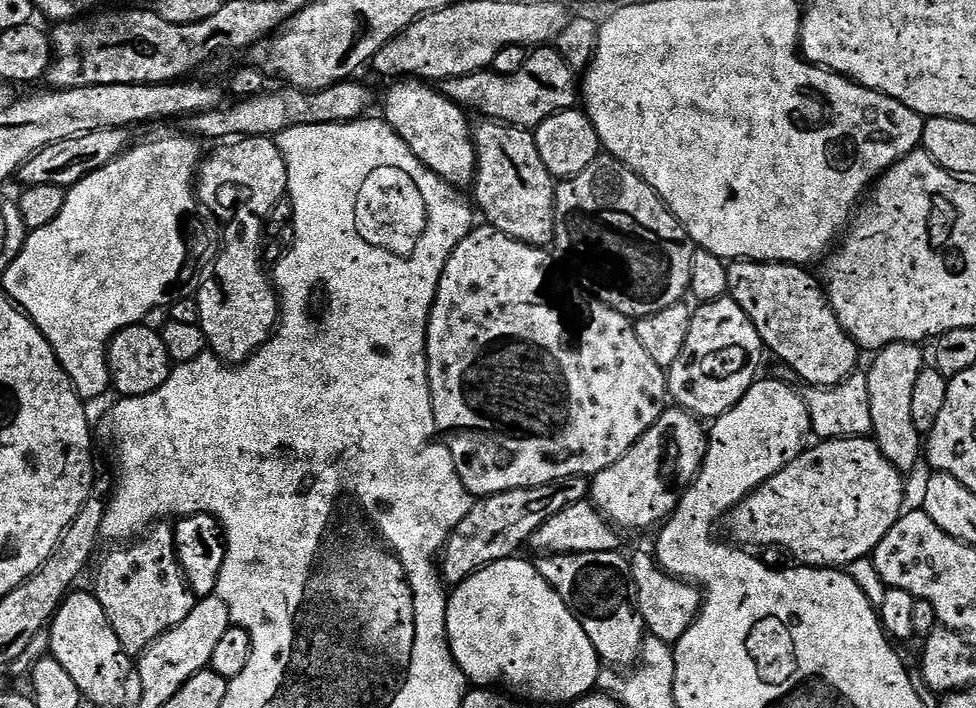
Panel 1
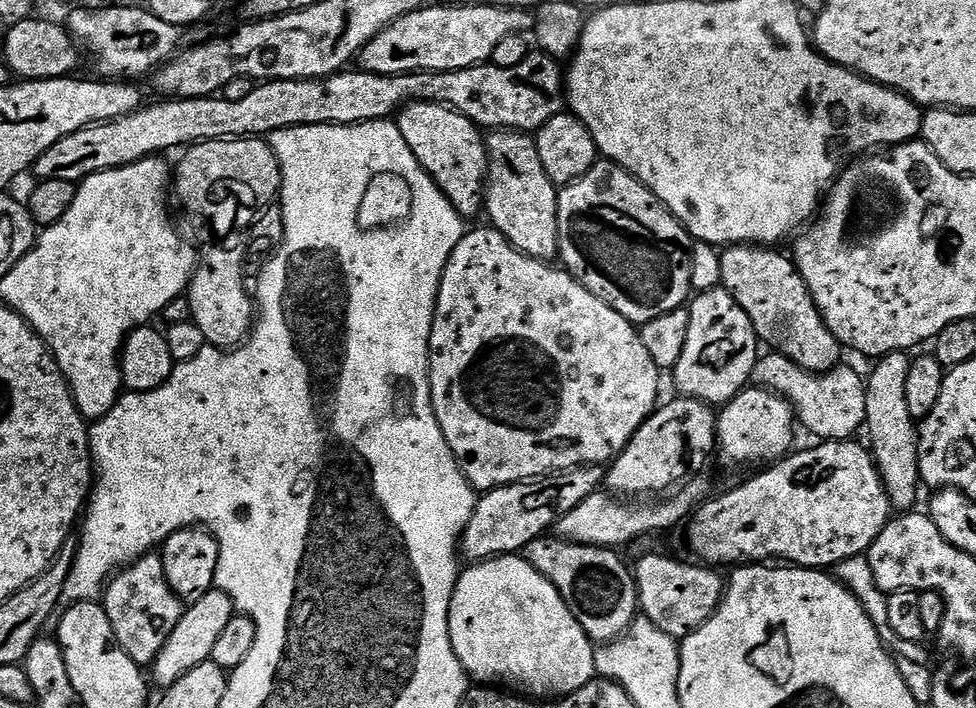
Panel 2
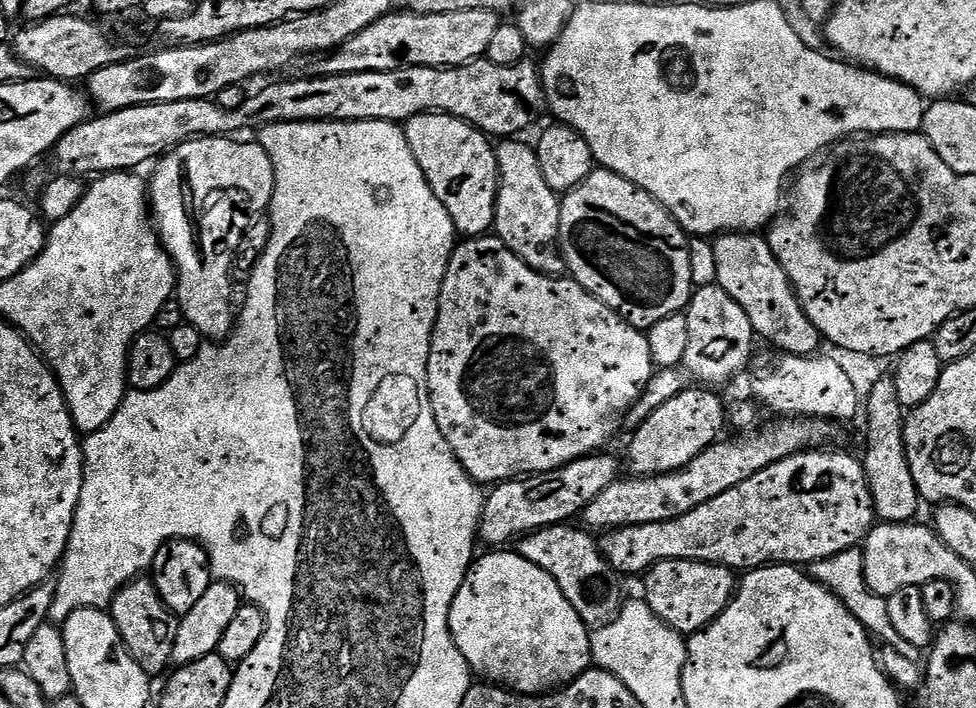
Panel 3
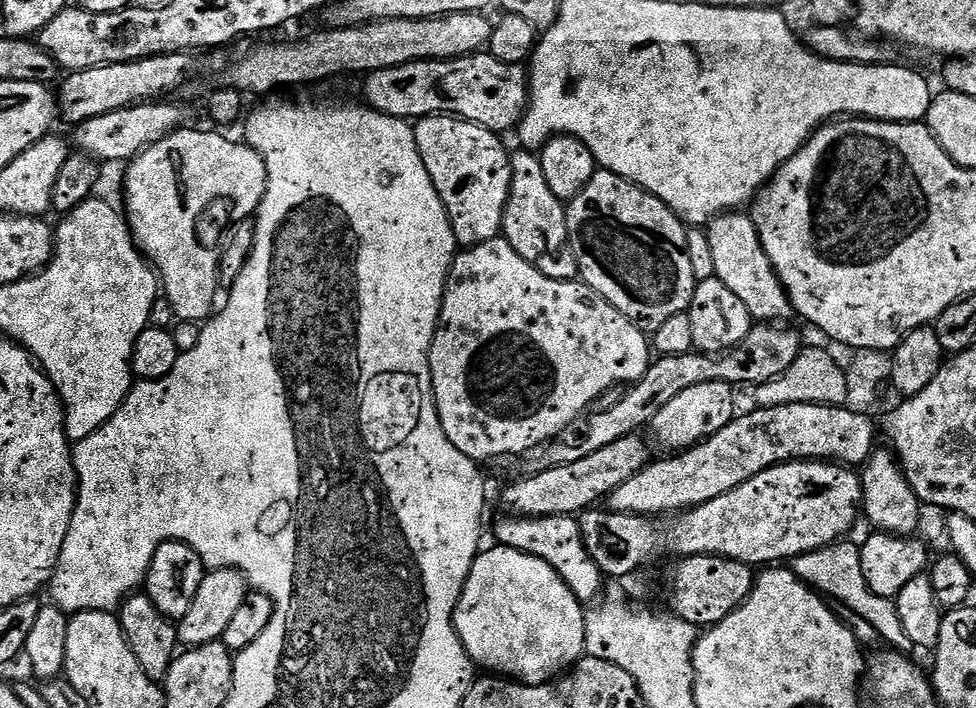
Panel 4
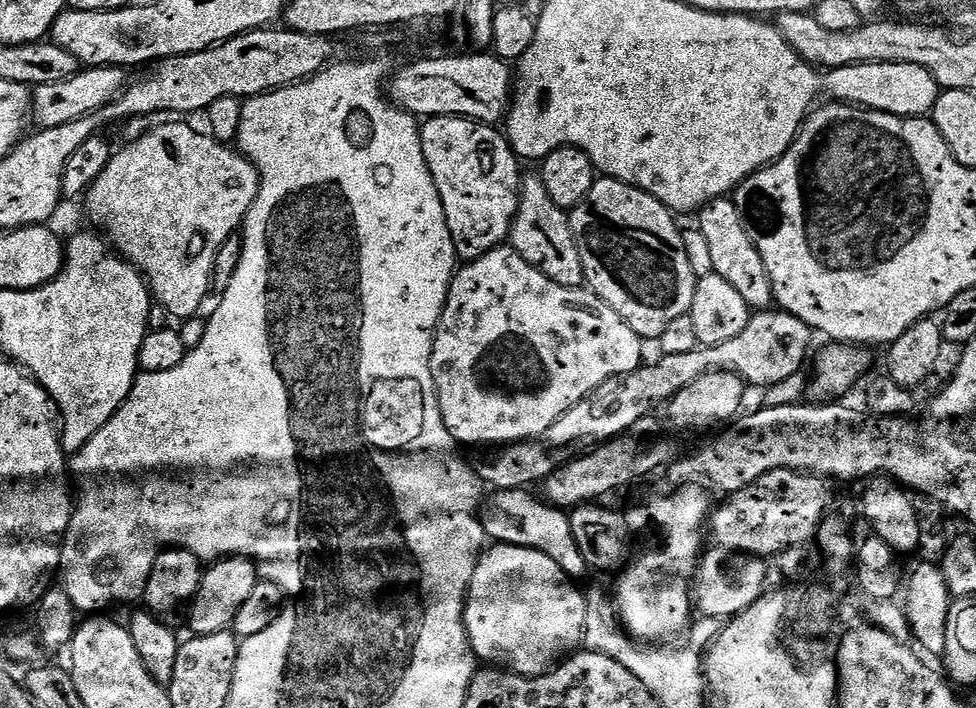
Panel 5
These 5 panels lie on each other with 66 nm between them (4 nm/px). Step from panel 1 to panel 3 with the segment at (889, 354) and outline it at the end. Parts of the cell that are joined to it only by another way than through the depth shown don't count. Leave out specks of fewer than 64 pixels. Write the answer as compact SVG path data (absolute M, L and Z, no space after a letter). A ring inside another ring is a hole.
M885 378L874 386L870 396L866 400L866 412L868 408L868 449L862 455L862 463L866 470L870 492L874 498L876 515L881 521L890 524L903 524L917 519L916 516L922 507L920 491L914 482L914 474L910 472L910 462L906 452L906 442L904 441L904 422L906 410L902 402L898 400L898 390L896 389L895 379Z

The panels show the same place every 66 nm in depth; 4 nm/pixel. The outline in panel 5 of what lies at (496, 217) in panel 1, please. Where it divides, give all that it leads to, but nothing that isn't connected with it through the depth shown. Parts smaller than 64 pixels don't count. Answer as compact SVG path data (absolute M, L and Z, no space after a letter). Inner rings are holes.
M538 174L525 175L520 182L520 205L512 223L510 247L558 286L579 288L585 283L582 258L568 218L569 213L550 198L544 179Z

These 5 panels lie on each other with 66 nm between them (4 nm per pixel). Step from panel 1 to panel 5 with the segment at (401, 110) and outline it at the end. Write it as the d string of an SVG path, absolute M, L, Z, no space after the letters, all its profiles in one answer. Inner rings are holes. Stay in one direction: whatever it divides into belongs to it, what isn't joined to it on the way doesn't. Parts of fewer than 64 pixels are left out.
M430 116L420 124L420 137L422 138L422 154L426 154L426 166L434 178L434 186L438 186L438 194L442 198L442 206L446 214L446 222L450 226L450 238L454 242L454 250L461 261L477 260L482 254L490 250L501 247L509 239L512 223L516 217L516 211L520 205L520 182L522 179L521 161L515 152L512 151L512 145L508 142L508 137L503 131L497 130L493 125L480 124L477 120L467 120L461 116Z

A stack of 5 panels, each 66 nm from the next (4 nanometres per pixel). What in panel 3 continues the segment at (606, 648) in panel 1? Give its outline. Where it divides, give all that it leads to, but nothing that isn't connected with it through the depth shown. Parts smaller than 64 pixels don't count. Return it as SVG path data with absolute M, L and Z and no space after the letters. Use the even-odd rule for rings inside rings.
M567 523L540 528L521 539L520 553L527 561L534 562L534 566L542 566L542 570L546 570L550 578L558 582L570 606L578 610L578 618L582 618L589 629L595 630L606 626L618 615L626 593L620 585L620 573L615 572L607 558L601 554L597 539L594 536L592 538L587 529L580 528Z

